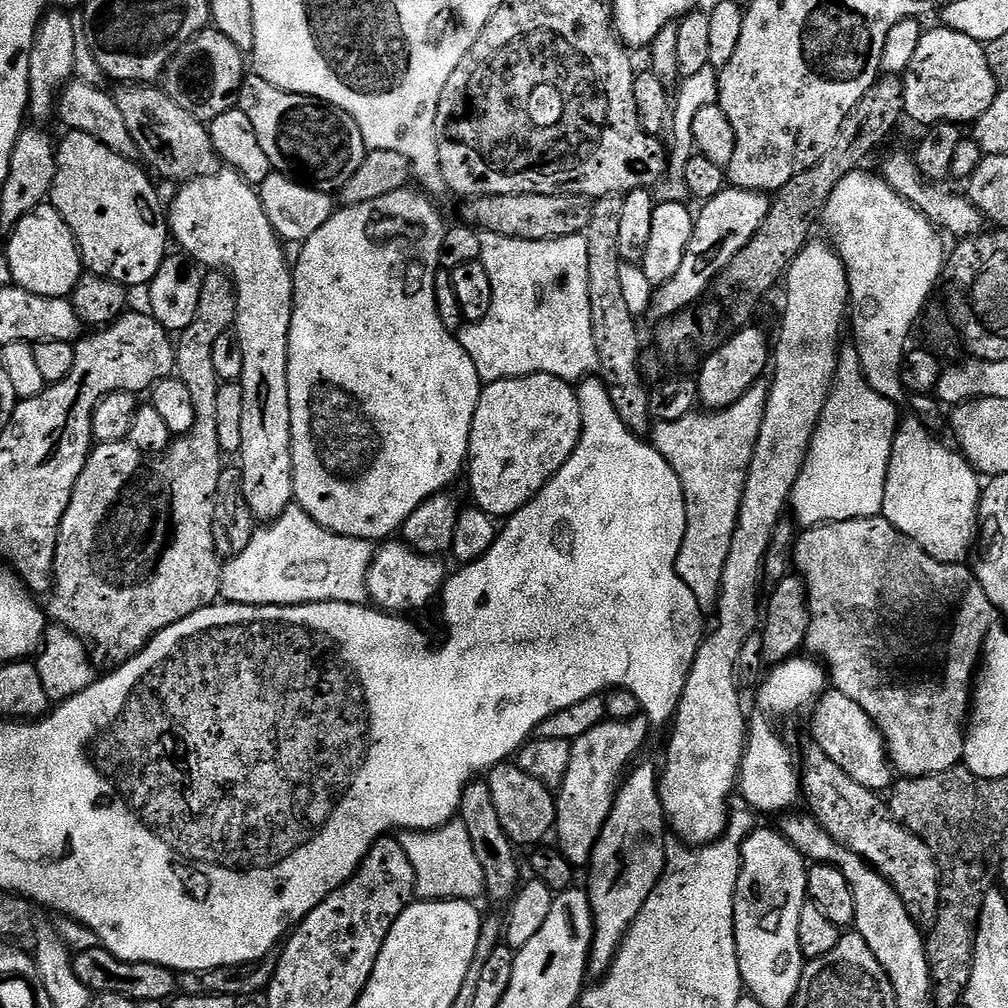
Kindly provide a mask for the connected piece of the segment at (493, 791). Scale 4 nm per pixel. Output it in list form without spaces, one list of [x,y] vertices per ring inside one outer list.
[[[505,762],[496,764],[488,769],[486,782],[490,786],[490,798],[494,798],[494,807],[498,810],[498,819],[502,822],[502,830],[511,838],[513,845],[532,844],[536,846],[541,843],[544,835],[551,833],[556,827],[556,797],[553,789],[548,788],[530,774],[524,773],[516,762]]]

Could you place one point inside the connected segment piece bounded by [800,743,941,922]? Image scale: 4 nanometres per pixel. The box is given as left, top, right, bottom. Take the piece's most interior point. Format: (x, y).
(856, 817)

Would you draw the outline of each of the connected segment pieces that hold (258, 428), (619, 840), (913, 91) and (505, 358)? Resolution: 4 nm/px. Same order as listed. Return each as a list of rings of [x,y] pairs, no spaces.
[[[240,107],[231,108],[226,114],[218,114],[218,118],[210,121],[210,131],[212,133],[212,151],[218,157],[221,156],[230,167],[224,168],[221,172],[216,172],[213,176],[193,175],[191,178],[183,181],[179,185],[180,188],[176,192],[176,197],[172,200],[172,208],[170,204],[170,236],[173,241],[176,240],[189,252],[187,255],[191,257],[197,265],[203,266],[208,270],[219,270],[227,274],[236,289],[236,322],[234,331],[238,342],[242,346],[242,374],[238,383],[242,386],[242,446],[238,453],[238,467],[241,472],[241,491],[244,492],[246,502],[249,503],[250,510],[253,512],[257,521],[271,522],[277,520],[279,516],[286,511],[291,504],[294,503],[292,491],[294,490],[294,478],[292,477],[292,422],[290,418],[290,394],[288,393],[288,335],[290,334],[290,318],[292,317],[292,299],[294,298],[294,286],[292,285],[292,268],[290,267],[289,257],[286,255],[285,245],[282,243],[276,231],[272,229],[270,218],[266,218],[266,210],[260,201],[260,193],[253,186],[259,186],[262,182],[266,182],[266,178],[273,175],[274,169],[270,158],[266,158],[265,152],[262,151],[262,145],[258,142],[258,134],[254,134],[254,126],[250,123],[250,118],[246,118],[246,114],[242,114]]]
[[[652,764],[635,765],[636,788],[621,787],[616,793],[616,805],[610,810],[588,872],[586,893],[592,912],[592,948],[588,957],[588,972],[603,977],[628,932],[629,925],[642,910],[646,898],[666,871],[664,832],[666,821],[660,797],[660,772]]]
[[[937,26],[923,33],[918,42],[918,50],[914,50],[914,58],[910,58],[910,66],[902,74],[904,81],[904,114],[910,121],[923,126],[933,124],[975,125],[977,120],[994,106],[994,98],[998,85],[990,70],[990,62],[984,53],[985,45],[979,44],[966,34],[958,34],[958,30]]]
[[[483,232],[479,250],[479,261],[490,279],[490,309],[480,321],[465,323],[456,337],[474,362],[481,383],[492,384],[494,381],[546,373],[574,384],[584,376],[593,375],[600,364],[594,345],[594,332],[590,327],[589,259],[584,236],[578,234],[530,242]]]

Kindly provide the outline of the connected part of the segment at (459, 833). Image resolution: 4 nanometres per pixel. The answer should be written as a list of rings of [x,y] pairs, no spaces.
[[[453,818],[441,828],[429,832],[401,832],[398,836],[402,850],[406,850],[406,858],[410,858],[410,866],[414,866],[417,897],[426,900],[467,900],[475,901],[475,896],[483,897],[484,875],[482,866],[474,854],[474,846],[470,842],[470,834],[459,818]]]

